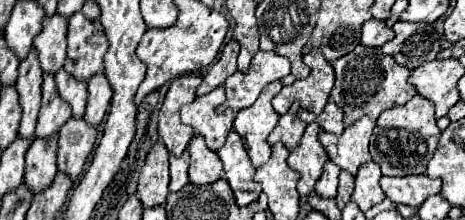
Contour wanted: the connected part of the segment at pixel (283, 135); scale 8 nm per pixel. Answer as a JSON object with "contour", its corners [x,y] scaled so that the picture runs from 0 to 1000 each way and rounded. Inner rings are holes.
{"contour":[[[628,482],[628,500],[611,527],[602,527],[594,582],[585,591],[585,609],[576,618],[576,655],[594,655],[594,645],[606,645],[619,682],[637,682],[641,655],[645,655],[645,627],[658,591],[658,564],[641,536],[641,500],[645,482]]]}

